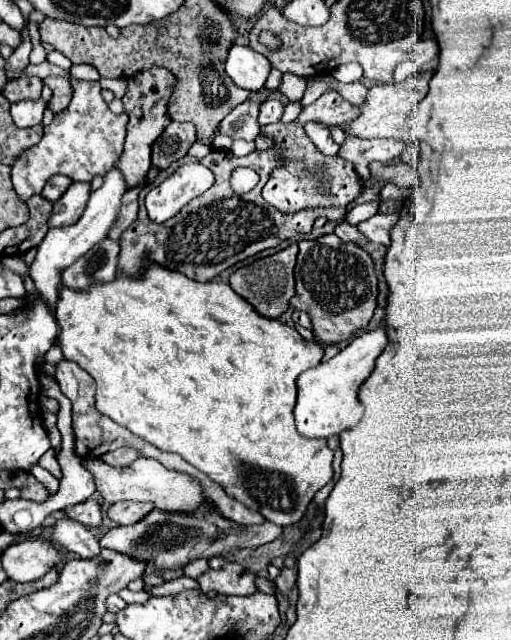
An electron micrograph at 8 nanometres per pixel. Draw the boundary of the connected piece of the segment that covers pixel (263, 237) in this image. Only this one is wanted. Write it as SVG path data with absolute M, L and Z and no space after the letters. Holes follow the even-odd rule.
M212 150L208 156L204 156L200 160L216 176L216 182L212 184L212 188L208 188L202 196L194 198L188 206L184 206L174 218L166 220L164 224L150 222L146 216L144 204L146 192L173 174L185 159L186 157L173 162L166 170L160 171L150 185L140 190L140 194L138 194L138 206L140 206L138 218L120 236L120 248L122 248L120 260L118 260L118 272L120 274L124 274L128 278L132 278L132 276L140 278L146 264L152 262L152 264L158 264L162 268L182 272L190 280L208 282L208 280L216 278L220 272L224 272L226 268L230 268L232 264L244 260L248 256L254 256L266 248L274 248L280 242L284 242L296 234L308 234L312 230L312 222L318 216L326 216L328 220L342 220L346 214L346 208L336 208L336 206L332 206L332 208L308 208L308 210L284 214L276 208L272 208L260 196L260 190L268 182L274 166L276 168L282 166L280 154L276 154L274 150L266 150L266 152L254 150L244 158L236 158L230 150ZM236 166L250 166L260 176L258 184L246 194L236 194L230 188L230 174Z

